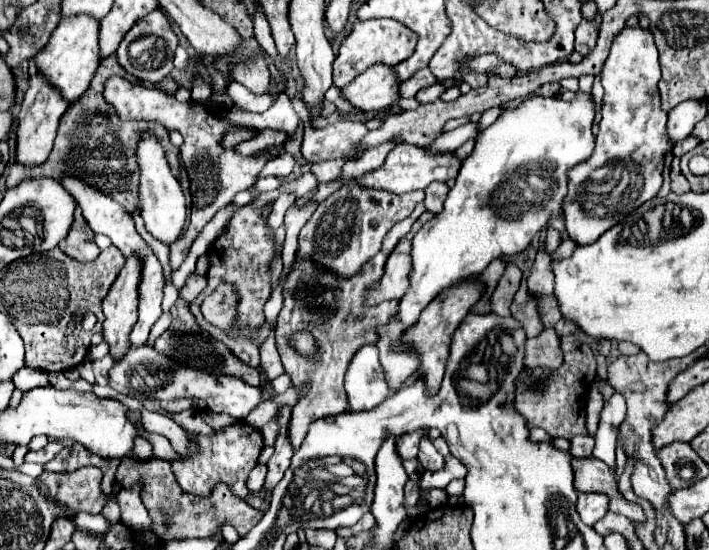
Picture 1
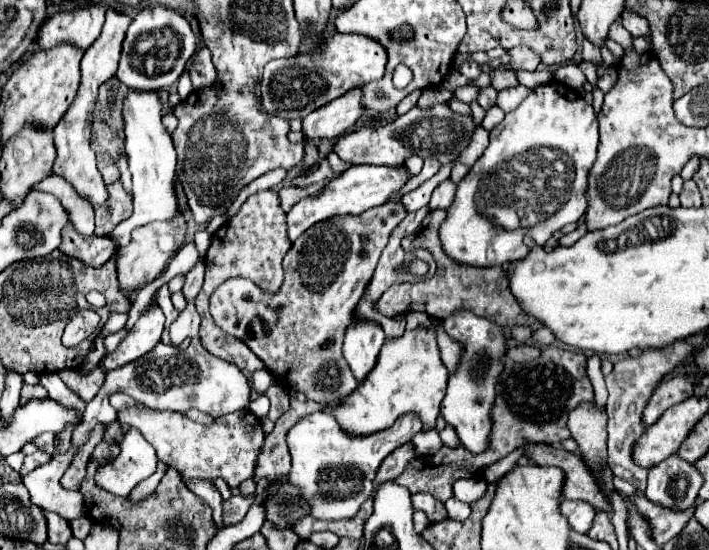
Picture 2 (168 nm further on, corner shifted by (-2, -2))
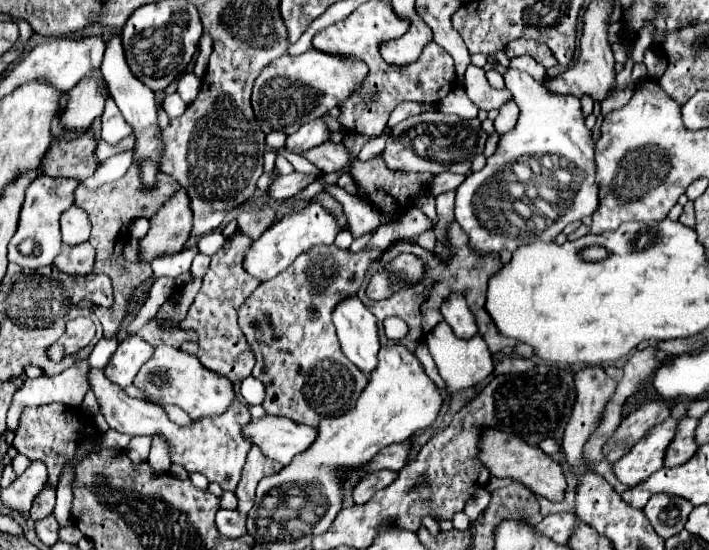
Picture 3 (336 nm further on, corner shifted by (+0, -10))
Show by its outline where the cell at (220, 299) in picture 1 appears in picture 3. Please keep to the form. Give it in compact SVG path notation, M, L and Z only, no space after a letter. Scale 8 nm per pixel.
M335 243L331 245L317 245L309 251L301 253L295 263L291 263L281 275L261 283L249 299L239 307L239 327L255 353L255 369L253 377L265 383L267 395L263 407L271 415L285 415L297 423L307 423L317 427L321 421L319 411L337 411L345 413L355 407L357 397L365 389L369 375L359 371L339 349L339 341L335 335L335 327L331 321L333 307L345 299L345 295L357 295L363 277L373 261L383 255L383 249L363 249L363 251L349 251L341 249Z

